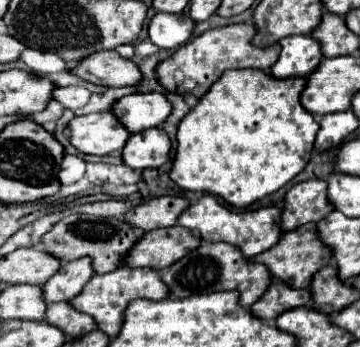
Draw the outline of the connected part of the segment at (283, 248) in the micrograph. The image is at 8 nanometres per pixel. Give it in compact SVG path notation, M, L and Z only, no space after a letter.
M308 224L308 226L298 226L292 232L284 232L280 236L280 240L276 242L276 246L272 246L264 254L258 254L256 258L250 258L250 260L264 264L272 278L282 280L284 284L288 284L292 288L308 288L312 274L316 270L320 270L322 266L326 266L330 262L330 258L332 258L332 252L328 248L324 248L324 244L320 242L320 238L316 234L316 224Z

